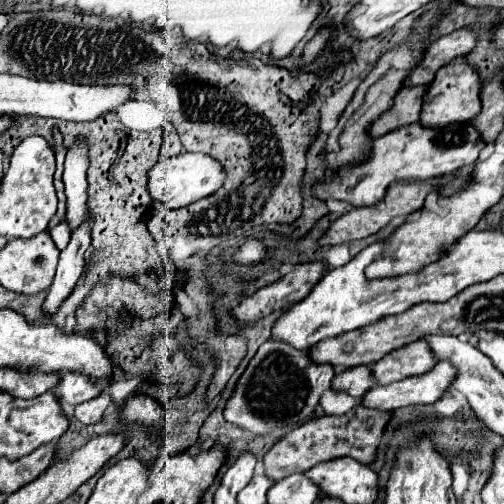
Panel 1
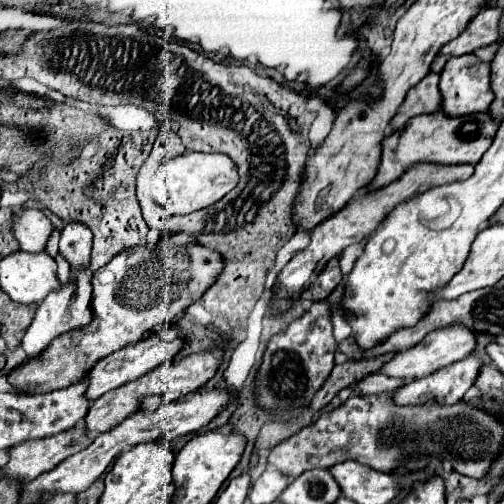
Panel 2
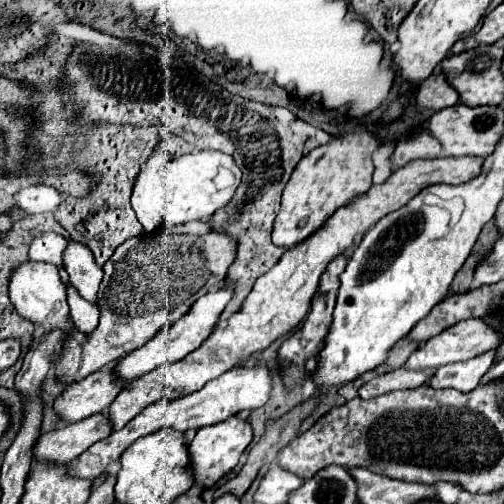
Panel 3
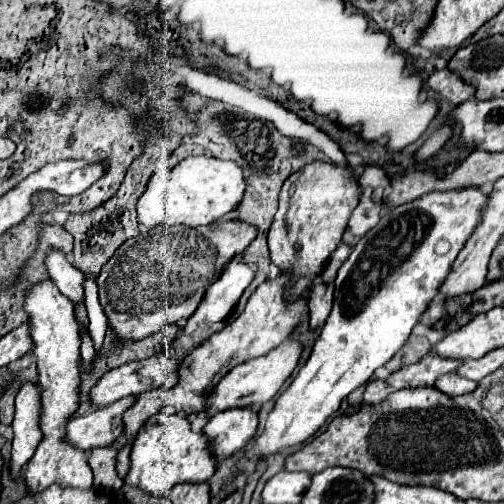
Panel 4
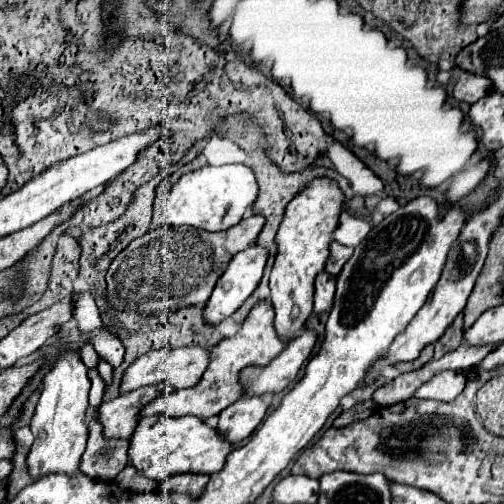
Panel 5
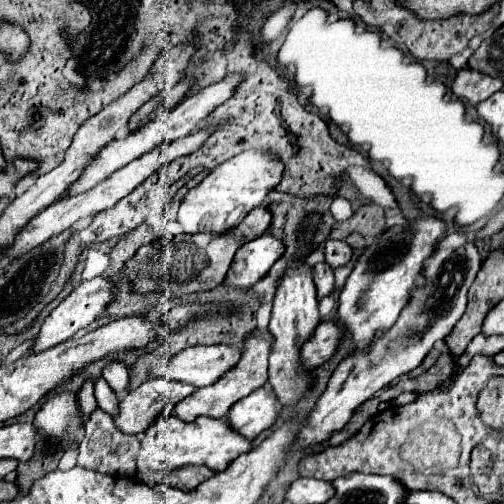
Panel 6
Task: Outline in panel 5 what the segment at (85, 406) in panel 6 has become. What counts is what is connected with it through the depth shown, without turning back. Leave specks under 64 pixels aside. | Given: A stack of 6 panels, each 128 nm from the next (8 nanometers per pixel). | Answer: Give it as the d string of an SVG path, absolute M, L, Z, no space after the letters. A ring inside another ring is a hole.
M87 343L83 346L80 351L80 357L88 370L97 367L98 355L96 354L94 347L91 343Z

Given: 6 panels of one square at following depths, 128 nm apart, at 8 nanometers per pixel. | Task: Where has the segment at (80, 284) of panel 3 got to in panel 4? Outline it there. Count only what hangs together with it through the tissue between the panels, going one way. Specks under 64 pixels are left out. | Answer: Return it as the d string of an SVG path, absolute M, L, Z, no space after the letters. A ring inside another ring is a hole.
M86 276L86 282L84 282L84 290L86 290L86 310L88 310L88 330L90 330L90 336L94 340L94 350L100 352L102 348L102 342L104 342L104 334L106 334L106 324L108 324L108 318L98 302L98 286L96 286L96 280Z

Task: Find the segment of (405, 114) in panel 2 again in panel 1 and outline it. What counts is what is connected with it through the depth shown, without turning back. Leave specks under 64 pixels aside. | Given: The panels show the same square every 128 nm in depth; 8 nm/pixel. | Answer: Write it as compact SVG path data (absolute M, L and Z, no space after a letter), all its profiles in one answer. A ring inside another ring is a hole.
M404 86L396 96L394 106L380 120L376 120L370 126L370 136L378 138L400 126L418 122L420 110L422 110L422 98L424 98L426 90L428 90L428 86Z

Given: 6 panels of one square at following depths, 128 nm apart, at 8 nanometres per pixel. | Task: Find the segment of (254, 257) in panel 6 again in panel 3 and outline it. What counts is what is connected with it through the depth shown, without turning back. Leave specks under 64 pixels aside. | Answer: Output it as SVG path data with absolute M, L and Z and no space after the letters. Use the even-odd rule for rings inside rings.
M224 282L218 290L212 290L208 294L204 294L202 298L198 298L194 302L194 306L190 308L190 312L186 316L182 316L176 324L170 324L168 328L162 328L152 340L148 340L142 348L130 352L128 356L124 356L122 360L118 360L118 366L116 366L116 374L124 380L134 380L134 378L140 378L144 376L146 372L152 372L154 368L158 366L164 366L164 364L172 364L172 362L178 362L182 360L184 356L188 356L192 350L200 348L200 344L210 336L212 328L216 326L220 314L224 312L226 304L232 300L232 294L234 294L234 284L232 282Z

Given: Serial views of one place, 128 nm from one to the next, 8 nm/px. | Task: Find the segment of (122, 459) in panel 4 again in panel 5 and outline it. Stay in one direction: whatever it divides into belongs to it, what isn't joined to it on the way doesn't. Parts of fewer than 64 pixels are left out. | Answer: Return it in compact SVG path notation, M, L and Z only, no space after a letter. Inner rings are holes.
M260 302L254 306L254 310L248 314L246 322L242 324L242 330L232 336L222 340L218 346L214 346L212 360L208 370L204 372L200 384L186 388L186 390L176 390L172 394L162 394L154 402L150 402L144 410L142 416L152 416L152 414L168 414L168 416L198 416L198 418L210 418L220 414L226 406L242 398L244 386L240 382L240 372L248 366L266 366L272 358L276 358L284 348L284 342L278 338L274 330L274 310L266 302ZM127 465L116 477L117 484L131 492L151 492L157 488L157 482L139 474L133 466Z

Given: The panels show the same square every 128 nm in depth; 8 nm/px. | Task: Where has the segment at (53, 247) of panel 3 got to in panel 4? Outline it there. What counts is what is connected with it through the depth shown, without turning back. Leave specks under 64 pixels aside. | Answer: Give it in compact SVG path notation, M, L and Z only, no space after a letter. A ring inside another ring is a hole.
M60 250L50 252L46 258L46 266L48 266L50 278L60 288L60 292L68 296L72 304L82 304L84 302L84 276L80 270L76 270L68 262L66 254Z

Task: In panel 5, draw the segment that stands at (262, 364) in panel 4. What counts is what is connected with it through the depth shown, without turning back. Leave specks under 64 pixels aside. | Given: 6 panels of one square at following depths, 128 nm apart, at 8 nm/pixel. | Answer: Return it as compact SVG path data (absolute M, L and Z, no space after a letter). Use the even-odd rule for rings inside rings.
M306 328L298 338L290 340L284 350L268 364L268 368L250 366L242 372L242 384L248 388L248 396L262 396L264 392L284 390L300 372L316 346L318 334Z

